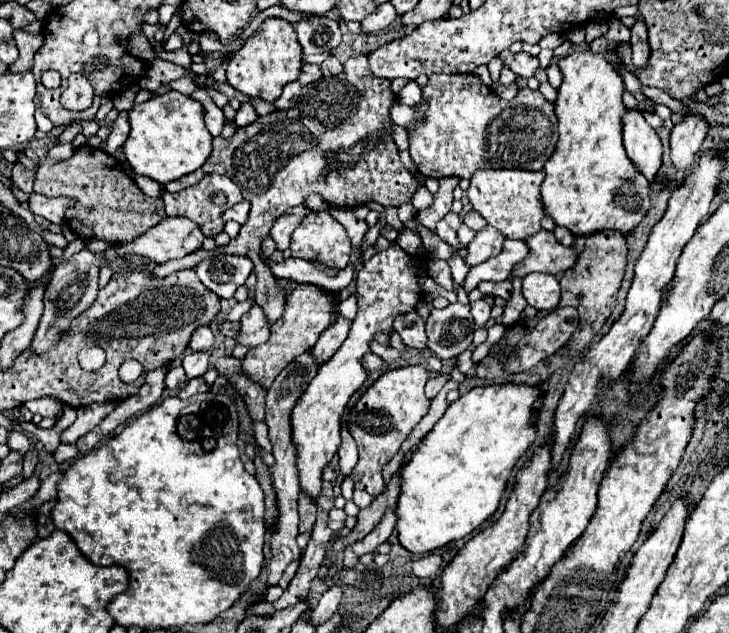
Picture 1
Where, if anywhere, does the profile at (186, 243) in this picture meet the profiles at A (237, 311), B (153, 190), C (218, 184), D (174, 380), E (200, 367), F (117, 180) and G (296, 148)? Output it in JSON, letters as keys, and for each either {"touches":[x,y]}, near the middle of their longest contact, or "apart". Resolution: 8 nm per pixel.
{"A":"apart","B":"apart","C":{"touches":[189,220]},"D":"apart","E":"apart","F":{"touches":[141,233]},"G":{"touches":[178,258]}}

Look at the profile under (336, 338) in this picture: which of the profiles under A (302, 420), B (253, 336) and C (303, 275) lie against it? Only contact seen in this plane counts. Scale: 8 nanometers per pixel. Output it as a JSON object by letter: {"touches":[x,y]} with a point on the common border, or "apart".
{"A":{"touches":[340,346]},"B":"apart","C":"apart"}

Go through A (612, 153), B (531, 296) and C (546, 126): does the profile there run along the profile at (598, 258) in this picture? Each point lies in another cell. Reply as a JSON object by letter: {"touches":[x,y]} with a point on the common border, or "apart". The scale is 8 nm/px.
{"A":{"touches":[609,229]},"B":{"touches":[559,293]},"C":"apart"}

